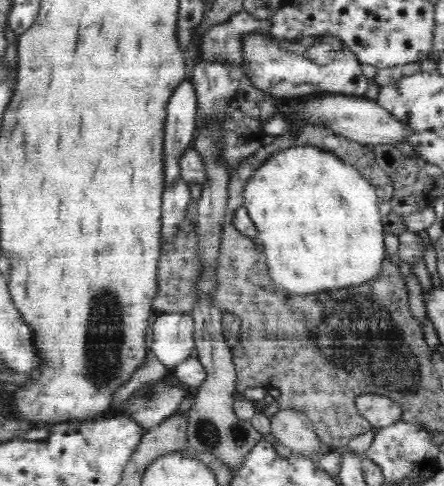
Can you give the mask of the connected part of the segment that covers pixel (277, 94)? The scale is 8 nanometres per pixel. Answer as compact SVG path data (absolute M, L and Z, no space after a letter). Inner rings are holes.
M266 31L248 34L242 38L244 60L241 67L246 76L252 81L255 89L272 95L278 100L288 100L290 89L297 84L310 84L314 88L314 95L319 93L342 93L345 95L366 96L368 79L362 71L362 63L356 55L336 37L322 35L319 37L306 37L299 41L282 40L274 38ZM316 44L330 44L334 52L332 60L326 64L316 64L310 58L310 50Z

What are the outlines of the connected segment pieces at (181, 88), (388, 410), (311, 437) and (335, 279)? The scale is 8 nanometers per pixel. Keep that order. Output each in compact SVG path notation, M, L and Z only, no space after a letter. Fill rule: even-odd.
M190 80L180 82L172 92L167 106L167 119L164 127L167 170L166 184L172 184L181 176L180 156L194 140L197 129L198 97Z
M367 393L358 396L355 404L357 413L376 429L386 428L403 420L399 404L385 395Z
M281 407L271 417L271 433L294 454L304 458L318 456L321 441L304 413Z
M295 146L281 150L274 157L268 158L267 162L264 162L255 171L254 176L247 182L243 197L244 204L242 208L249 212L249 217L257 228L257 238L260 238L262 244L264 244L263 251L268 265L269 276L272 277L272 281L279 288L285 289L286 292L290 290L294 294L312 294L316 290L330 290L330 288L340 288L340 286L342 288L346 288L346 286L358 288L358 286L368 284L368 282L372 282L374 278L380 276L383 260L387 254L384 244L385 230L383 223L385 219L380 216L380 210L378 209L379 196L369 180L360 175L358 170L338 159L334 153L318 150L315 146Z

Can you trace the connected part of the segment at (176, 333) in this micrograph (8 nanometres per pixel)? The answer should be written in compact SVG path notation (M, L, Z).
M156 313L150 327L151 351L166 367L176 367L191 358L195 348L194 321L190 313Z

